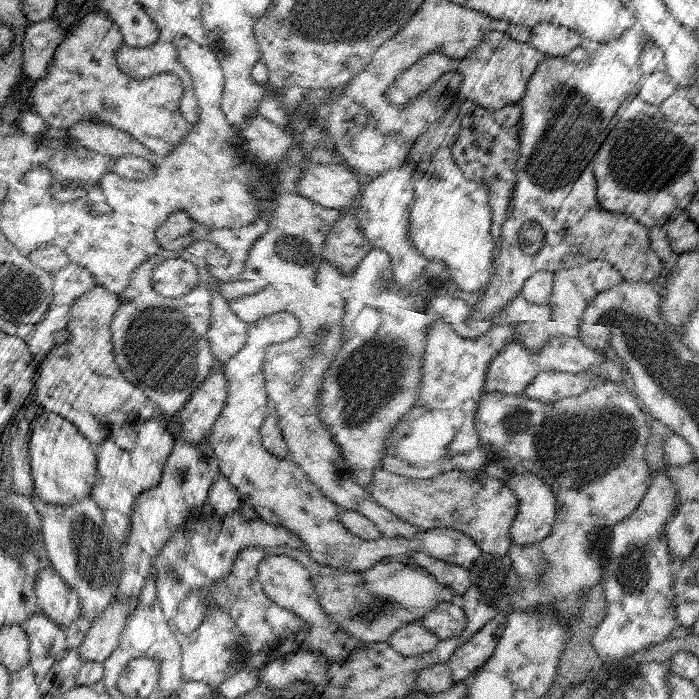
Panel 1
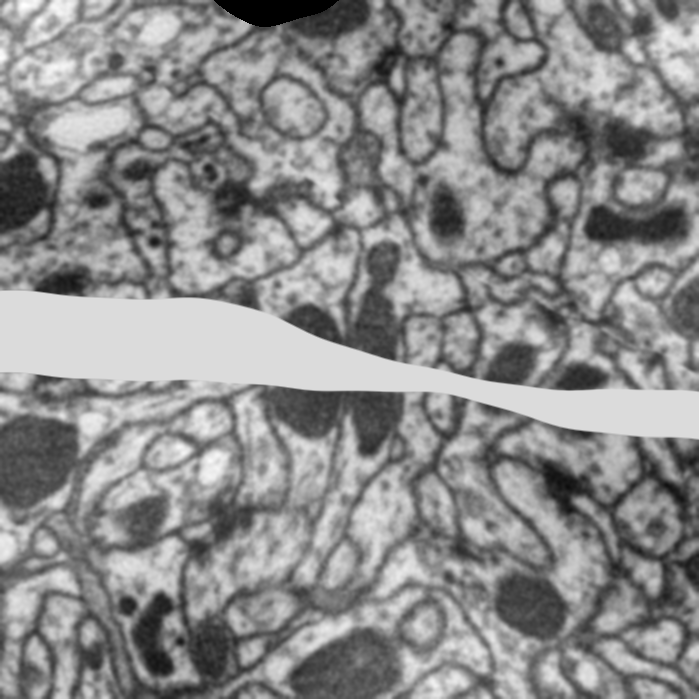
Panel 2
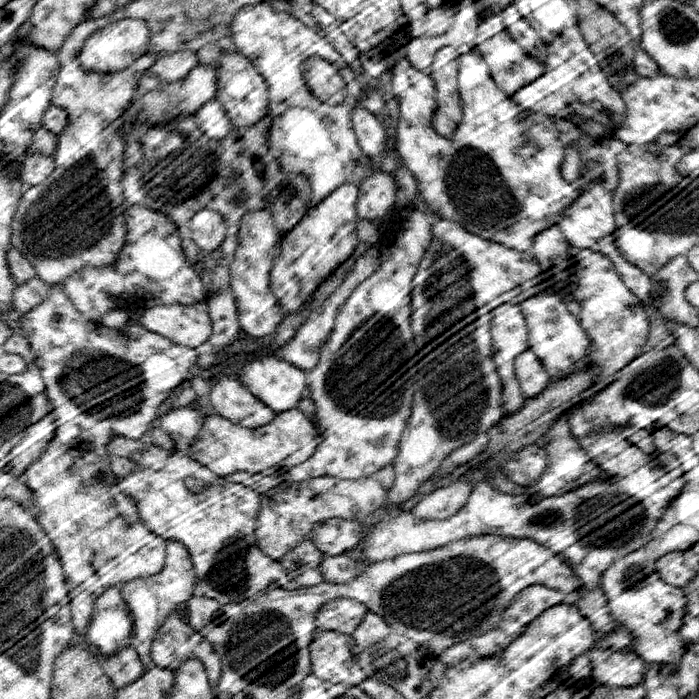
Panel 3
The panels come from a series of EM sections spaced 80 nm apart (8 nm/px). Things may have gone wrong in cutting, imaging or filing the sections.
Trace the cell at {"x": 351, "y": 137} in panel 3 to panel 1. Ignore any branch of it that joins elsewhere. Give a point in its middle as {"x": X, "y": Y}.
{"x": 375, "y": 139}

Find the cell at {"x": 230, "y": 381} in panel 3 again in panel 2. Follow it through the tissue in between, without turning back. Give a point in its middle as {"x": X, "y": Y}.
{"x": 165, "y": 452}

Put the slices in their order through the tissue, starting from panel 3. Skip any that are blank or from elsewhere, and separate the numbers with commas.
3, 2, 1

